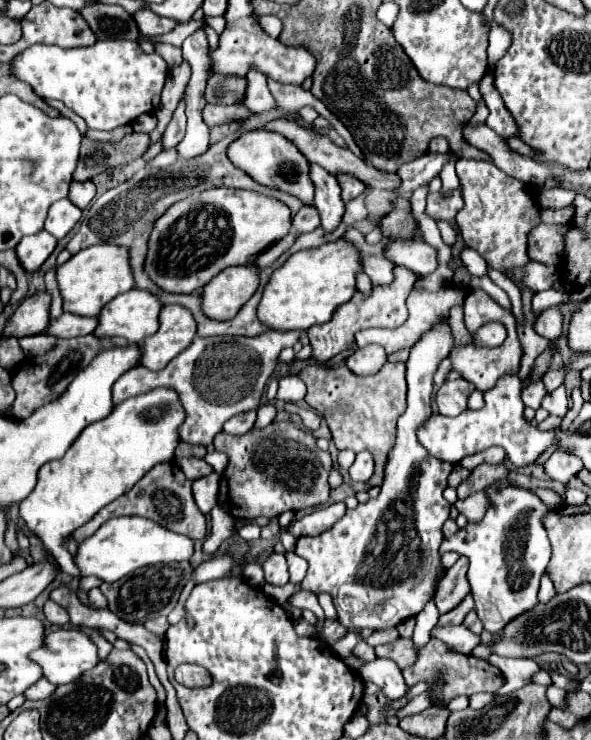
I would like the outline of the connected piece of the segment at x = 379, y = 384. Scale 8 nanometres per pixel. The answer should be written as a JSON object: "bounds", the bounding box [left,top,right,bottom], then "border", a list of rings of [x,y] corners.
{"bounds":[298,361,406,485],"border":[[[386,361],[374,375],[356,375],[348,367],[304,367],[298,377],[306,383],[306,403],[316,409],[328,423],[334,445],[354,453],[370,451],[376,457],[376,469],[370,485],[382,485],[384,465],[396,443],[396,421],[406,411],[406,367],[404,363]]]}

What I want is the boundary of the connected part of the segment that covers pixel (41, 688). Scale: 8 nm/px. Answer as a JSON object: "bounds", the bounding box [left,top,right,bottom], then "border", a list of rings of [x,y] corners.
{"bounds":[24,677,56,701],"border":[[[42,677],[34,687],[28,687],[24,695],[26,695],[26,699],[36,701],[36,699],[46,699],[46,697],[50,697],[54,691],[56,691],[56,685],[54,685],[54,683],[48,683],[48,679]]]}

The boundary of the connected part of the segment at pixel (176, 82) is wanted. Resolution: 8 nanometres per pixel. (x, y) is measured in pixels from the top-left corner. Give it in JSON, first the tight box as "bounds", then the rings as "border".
{"bounds":[150,61,192,143],"border":[[[182,61],[178,67],[174,67],[174,69],[170,71],[168,81],[166,81],[164,91],[162,91],[162,105],[160,105],[160,109],[156,111],[158,127],[150,133],[152,143],[156,143],[156,141],[162,137],[166,125],[170,123],[172,113],[174,113],[176,105],[180,103],[180,97],[182,97],[186,85],[188,85],[188,81],[190,81],[190,75],[192,75],[192,71],[190,71],[190,63],[188,63],[188,61]]]}

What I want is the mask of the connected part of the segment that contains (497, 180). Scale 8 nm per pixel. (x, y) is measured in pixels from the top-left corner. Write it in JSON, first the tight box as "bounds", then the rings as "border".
{"bounds":[456,157,540,273],"border":[[[462,157],[456,163],[456,173],[464,189],[464,209],[456,215],[456,223],[462,231],[466,245],[478,251],[486,259],[488,267],[500,273],[526,267],[530,261],[526,235],[528,235],[528,229],[540,223],[540,217],[538,217],[540,207],[538,207],[534,189],[530,185],[524,185],[508,177],[504,171],[496,169],[492,161]]]}

